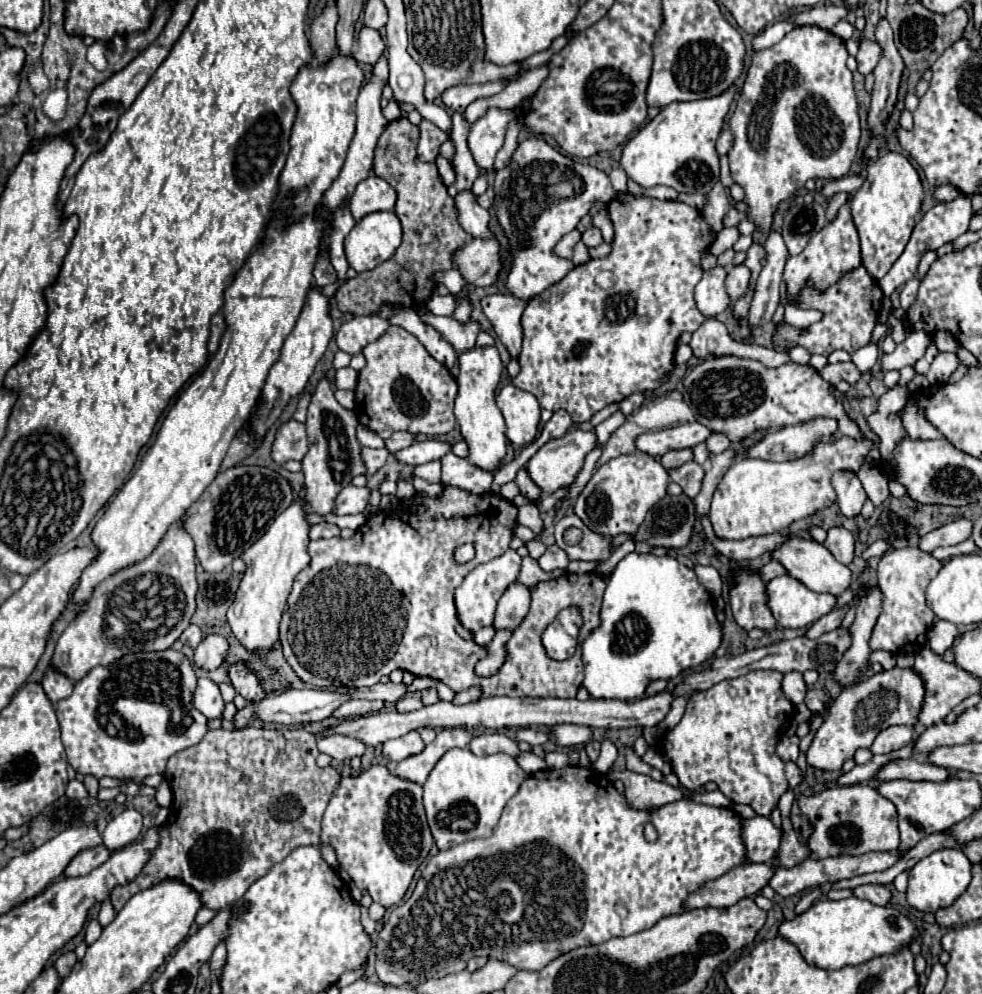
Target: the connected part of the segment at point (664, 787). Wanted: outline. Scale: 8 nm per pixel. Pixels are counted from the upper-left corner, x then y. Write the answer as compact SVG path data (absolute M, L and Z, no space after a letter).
M628 769L618 773L618 779L624 783L626 787L624 795L634 809L662 807L662 805L680 801L684 797L682 787L672 787L664 781L654 781L648 775L640 775Z

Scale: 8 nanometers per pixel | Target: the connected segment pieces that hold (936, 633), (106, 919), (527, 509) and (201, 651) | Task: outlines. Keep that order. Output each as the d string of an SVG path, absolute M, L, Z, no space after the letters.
M938 619L934 623L934 627L932 627L932 631L928 633L928 645L930 645L932 651L944 653L952 645L952 641L954 641L956 635L958 635L958 627L956 625Z
M104 899L104 903L102 903L102 907L100 907L100 913L98 913L98 921L100 921L100 925L102 927L106 927L112 919L114 919L114 909L112 909L112 903L110 903L110 899Z
M528 503L524 507L518 507L518 523L524 527L530 527L536 535L540 535L544 531L536 503Z
M206 635L194 651L194 665L206 671L214 671L224 663L224 653L228 643L220 635Z

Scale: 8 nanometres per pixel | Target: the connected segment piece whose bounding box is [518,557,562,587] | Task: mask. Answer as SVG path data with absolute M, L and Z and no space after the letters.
M524 557L524 561L522 561L522 569L520 569L520 575L518 575L518 581L520 581L522 585L534 587L534 585L540 583L540 581L556 579L556 577L560 577L560 575L562 575L560 569L558 569L558 571L552 571L552 573L546 573L546 571L540 569L540 565L538 565L536 559L532 559L532 557Z

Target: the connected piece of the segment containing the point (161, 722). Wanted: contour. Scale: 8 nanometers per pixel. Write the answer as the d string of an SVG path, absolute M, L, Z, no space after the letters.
M142 651L136 655L124 655L108 667L94 667L84 679L74 683L70 697L56 703L58 723L62 727L62 743L66 747L68 765L82 773L114 779L144 779L156 773L164 773L168 759L184 751L206 735L206 717L194 709L192 695L196 689L196 673L184 653L168 651Z

